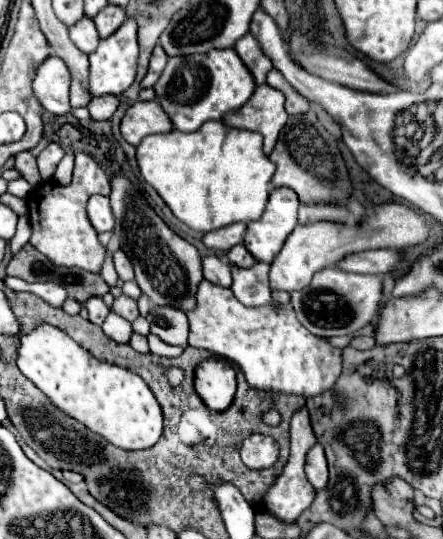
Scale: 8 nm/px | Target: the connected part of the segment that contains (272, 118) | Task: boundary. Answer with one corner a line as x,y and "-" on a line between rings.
261,84
253,92
251,100
247,100
247,104
239,108
239,112
227,112
227,116
223,116
223,122
233,128
261,132
265,138
263,152
271,154
283,124
287,122
287,112
283,104
285,104
285,96
279,90

